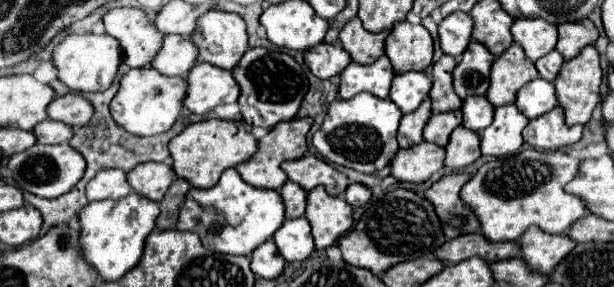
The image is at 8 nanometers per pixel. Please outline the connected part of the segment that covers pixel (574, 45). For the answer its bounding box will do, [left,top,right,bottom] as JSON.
[556,18,598,60]

